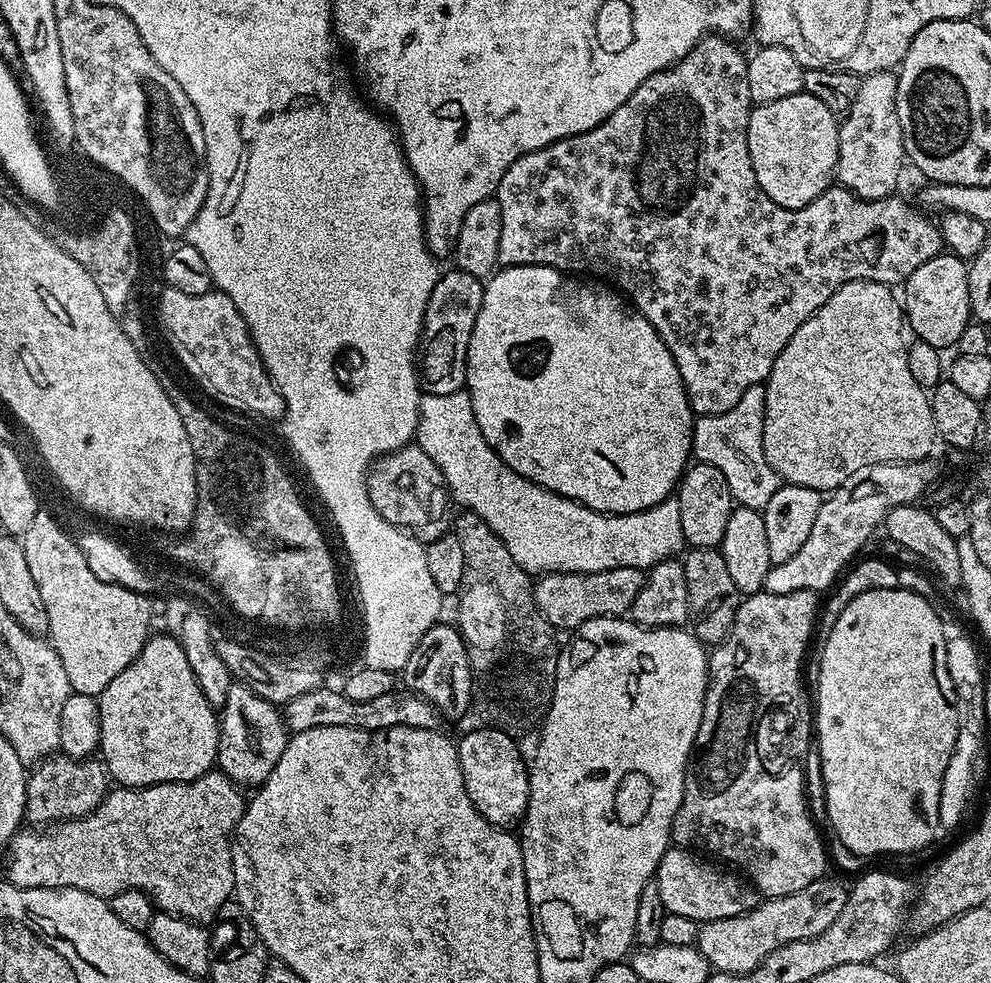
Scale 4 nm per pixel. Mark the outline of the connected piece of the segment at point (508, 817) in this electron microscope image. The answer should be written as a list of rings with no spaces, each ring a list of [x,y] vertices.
[[[479,727],[458,740],[466,794],[470,794],[470,802],[474,802],[482,818],[489,820],[495,828],[508,830],[523,821],[528,809],[529,765],[526,763],[526,756],[524,760],[519,746],[516,745],[519,743],[513,737],[507,736],[505,732],[497,728]]]

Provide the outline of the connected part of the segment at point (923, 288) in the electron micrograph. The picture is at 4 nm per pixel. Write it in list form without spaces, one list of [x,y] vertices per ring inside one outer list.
[[[941,254],[930,258],[930,262],[922,262],[922,266],[918,266],[918,270],[914,270],[914,274],[910,274],[910,278],[904,281],[902,285],[902,291],[904,291],[904,296],[902,292],[902,307],[907,327],[915,339],[930,342],[930,346],[947,350],[958,342],[958,338],[962,338],[962,330],[966,330],[972,315],[970,293],[967,290],[967,272],[968,264],[959,256]]]

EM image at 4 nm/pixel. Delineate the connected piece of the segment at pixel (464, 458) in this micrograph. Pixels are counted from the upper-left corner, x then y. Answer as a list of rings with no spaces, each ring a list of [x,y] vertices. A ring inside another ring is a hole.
[[[461,390],[454,394],[424,394],[420,398],[420,417],[414,437],[430,458],[434,458],[434,466],[442,470],[442,478],[448,487],[449,497],[461,505],[461,509],[478,514],[490,530],[510,550],[510,558],[522,566],[522,570],[529,574],[543,574],[546,572],[601,572],[624,568],[624,560],[620,560],[620,528],[628,528],[628,524],[682,524],[682,510],[680,501],[669,498],[658,502],[658,506],[647,508],[644,512],[635,512],[625,516],[610,516],[606,512],[595,512],[583,508],[565,496],[547,492],[542,486],[522,478],[506,462],[502,462],[500,455],[493,450],[490,442],[482,434],[478,422],[474,418],[474,406],[470,402],[467,391]]]

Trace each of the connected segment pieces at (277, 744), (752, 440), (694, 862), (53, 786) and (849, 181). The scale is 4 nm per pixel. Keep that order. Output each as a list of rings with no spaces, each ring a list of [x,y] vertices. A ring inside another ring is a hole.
[[[234,682],[230,686],[230,694],[226,694],[226,702],[218,719],[220,737],[215,767],[238,786],[263,785],[270,778],[274,766],[278,766],[278,758],[282,758],[282,750],[286,750],[288,745],[290,733],[284,724],[281,709],[254,694],[254,690],[245,684]]]
[[[755,384],[738,398],[735,406],[730,406],[722,414],[701,416],[692,426],[692,456],[699,463],[714,466],[722,470],[726,486],[730,486],[733,501],[741,508],[763,509],[774,498],[782,486],[780,475],[766,462],[762,450],[762,426],[766,410],[766,387]]]
[[[670,846],[659,860],[654,883],[667,913],[679,914],[701,924],[741,916],[759,904],[760,894],[747,879],[709,859],[695,856],[689,849]]]
[[[53,754],[28,772],[24,815],[36,826],[47,826],[61,820],[76,820],[94,811],[109,791],[108,769],[99,759]]]
[[[892,70],[871,72],[863,77],[858,86],[858,98],[854,98],[840,124],[834,180],[839,187],[849,188],[859,200],[881,200],[893,195],[904,172],[904,164],[906,168],[902,122],[898,122],[896,109],[896,78],[897,73]]]

